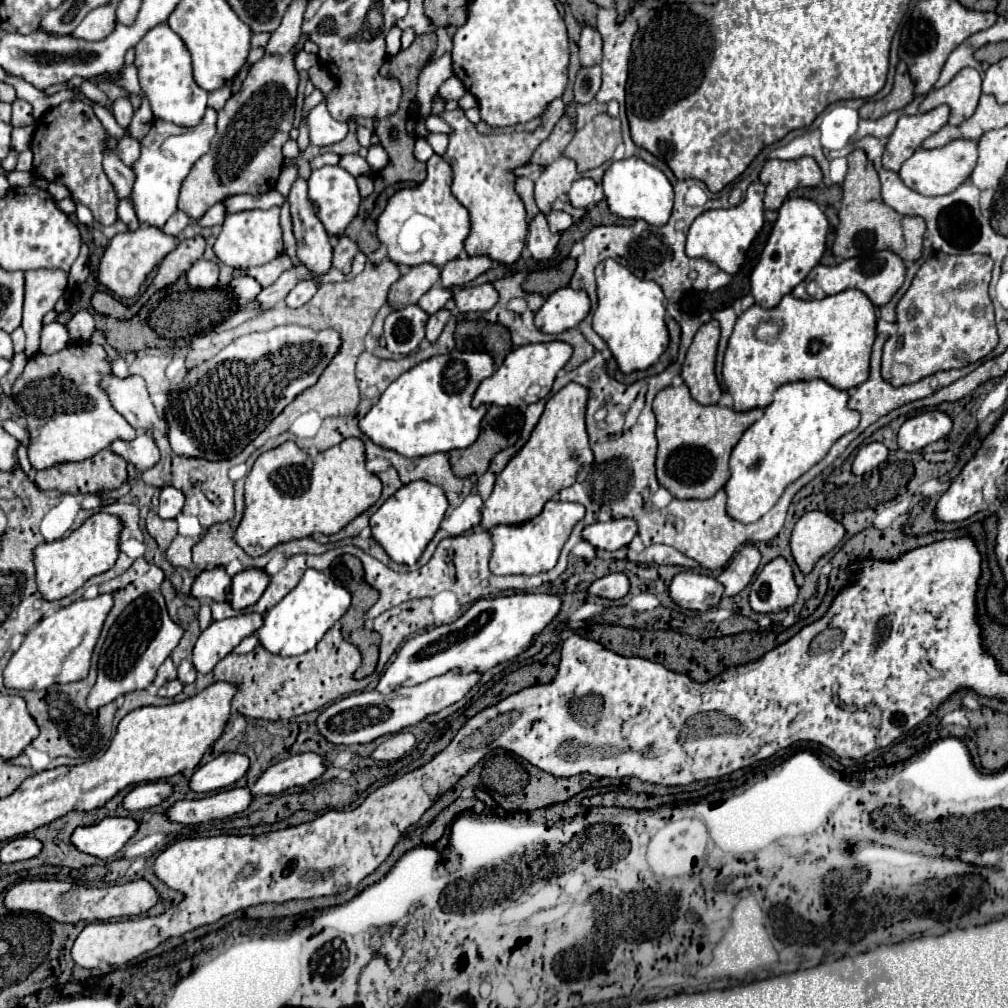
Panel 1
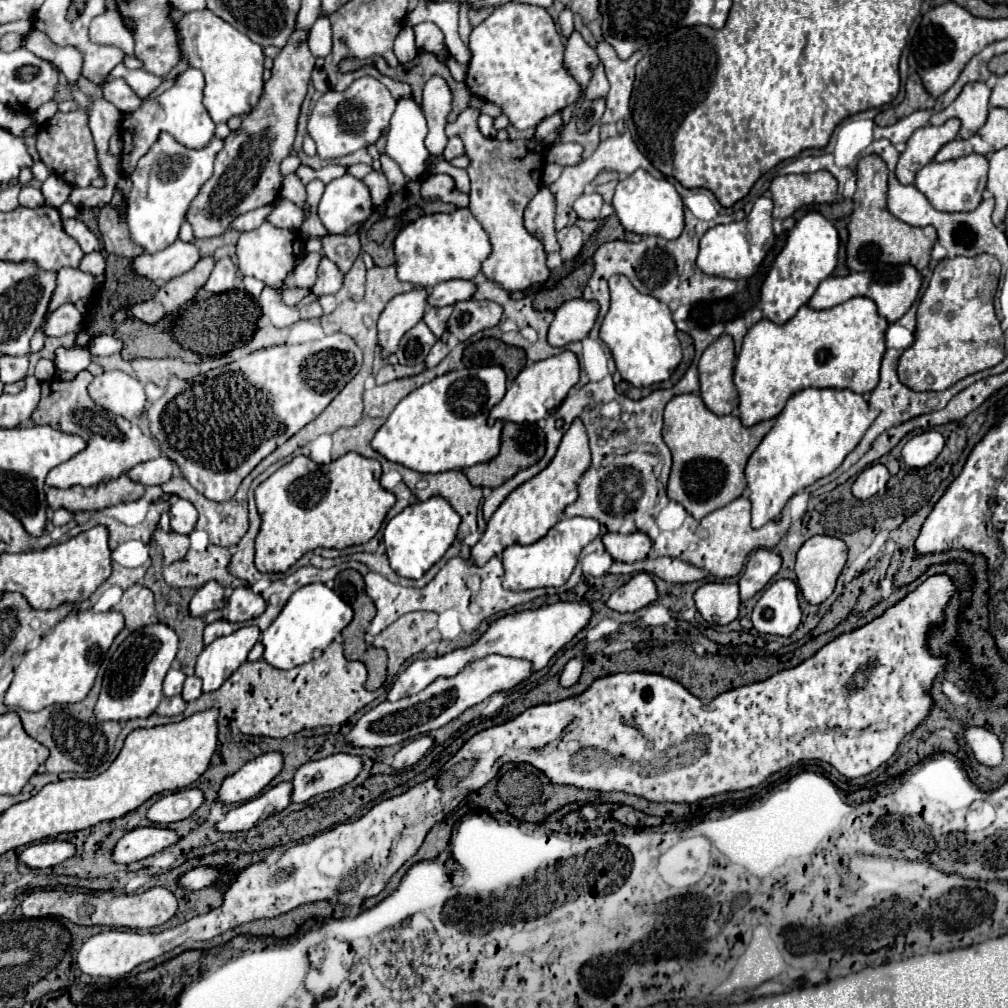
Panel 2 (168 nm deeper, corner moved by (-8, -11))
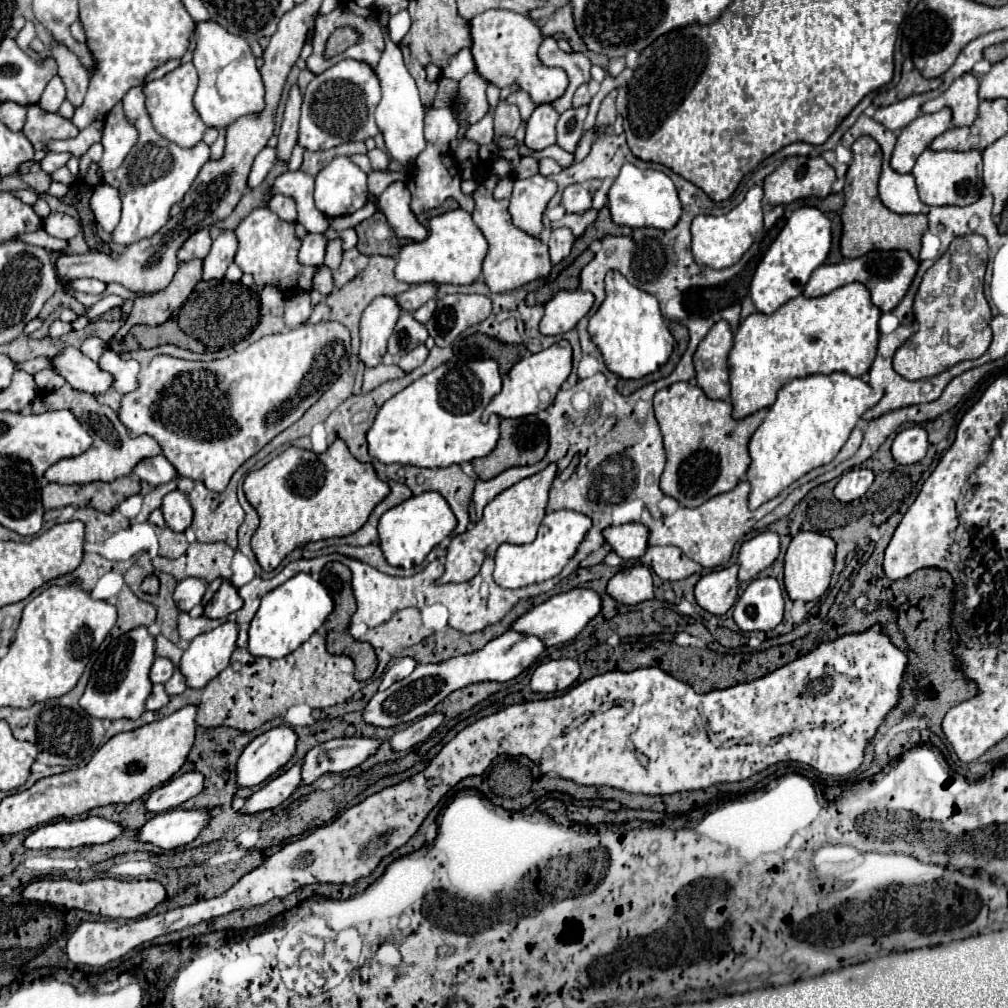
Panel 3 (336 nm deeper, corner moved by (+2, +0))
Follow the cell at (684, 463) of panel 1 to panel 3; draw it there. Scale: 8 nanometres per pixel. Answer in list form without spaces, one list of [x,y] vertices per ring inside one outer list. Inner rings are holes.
[[[684,381],[658,391],[654,395],[654,411],[668,457],[660,489],[684,507],[700,507],[738,485],[750,467],[748,441],[768,413],[768,409],[760,409],[736,421],[728,401],[708,399],[700,387]]]

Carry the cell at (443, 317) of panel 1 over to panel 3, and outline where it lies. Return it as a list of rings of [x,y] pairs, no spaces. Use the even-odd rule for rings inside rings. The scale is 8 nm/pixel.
[[[420,345],[418,349],[414,349],[414,351],[410,351],[408,355],[404,355],[396,365],[398,365],[404,373],[410,373],[410,371],[414,371],[418,365],[422,365],[426,357],[428,357],[428,349],[426,349],[424,345]]]

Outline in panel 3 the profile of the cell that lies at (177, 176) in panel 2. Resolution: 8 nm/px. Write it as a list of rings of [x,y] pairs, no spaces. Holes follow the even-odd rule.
[[[142,85],[132,87],[122,99],[122,105],[126,119],[132,121],[132,125],[138,129],[138,141],[118,169],[102,173],[102,181],[110,187],[116,187],[122,199],[122,219],[112,233],[114,243],[132,245],[136,241],[152,237],[160,227],[166,225],[172,205],[184,199],[198,171],[210,159],[210,147],[200,141],[196,147],[184,149],[156,133],[144,105]]]

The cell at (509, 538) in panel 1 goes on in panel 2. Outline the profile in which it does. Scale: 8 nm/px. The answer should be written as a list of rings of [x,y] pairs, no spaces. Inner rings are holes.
[[[562,518],[558,524],[554,524],[544,538],[540,538],[534,544],[512,544],[502,552],[504,562],[504,588],[508,590],[532,590],[532,588],[544,588],[544,586],[562,586],[582,552],[582,548],[592,542],[600,532],[598,520],[592,518]]]

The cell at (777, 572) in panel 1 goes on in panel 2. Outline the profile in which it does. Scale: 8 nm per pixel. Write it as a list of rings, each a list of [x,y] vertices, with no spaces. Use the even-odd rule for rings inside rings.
[[[776,580],[760,596],[752,612],[752,624],[762,634],[790,636],[802,618],[798,586],[792,580]]]

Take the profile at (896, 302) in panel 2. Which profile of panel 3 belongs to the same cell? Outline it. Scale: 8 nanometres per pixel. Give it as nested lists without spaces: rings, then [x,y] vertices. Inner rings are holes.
[[[870,251],[858,259],[846,259],[842,263],[836,265],[820,265],[808,279],[806,287],[804,287],[804,295],[806,297],[820,297],[820,295],[828,295],[830,291],[860,281],[870,289],[872,301],[880,311],[892,311],[906,295],[906,291],[910,289],[914,277],[918,271],[918,261],[906,253],[906,251]]]

